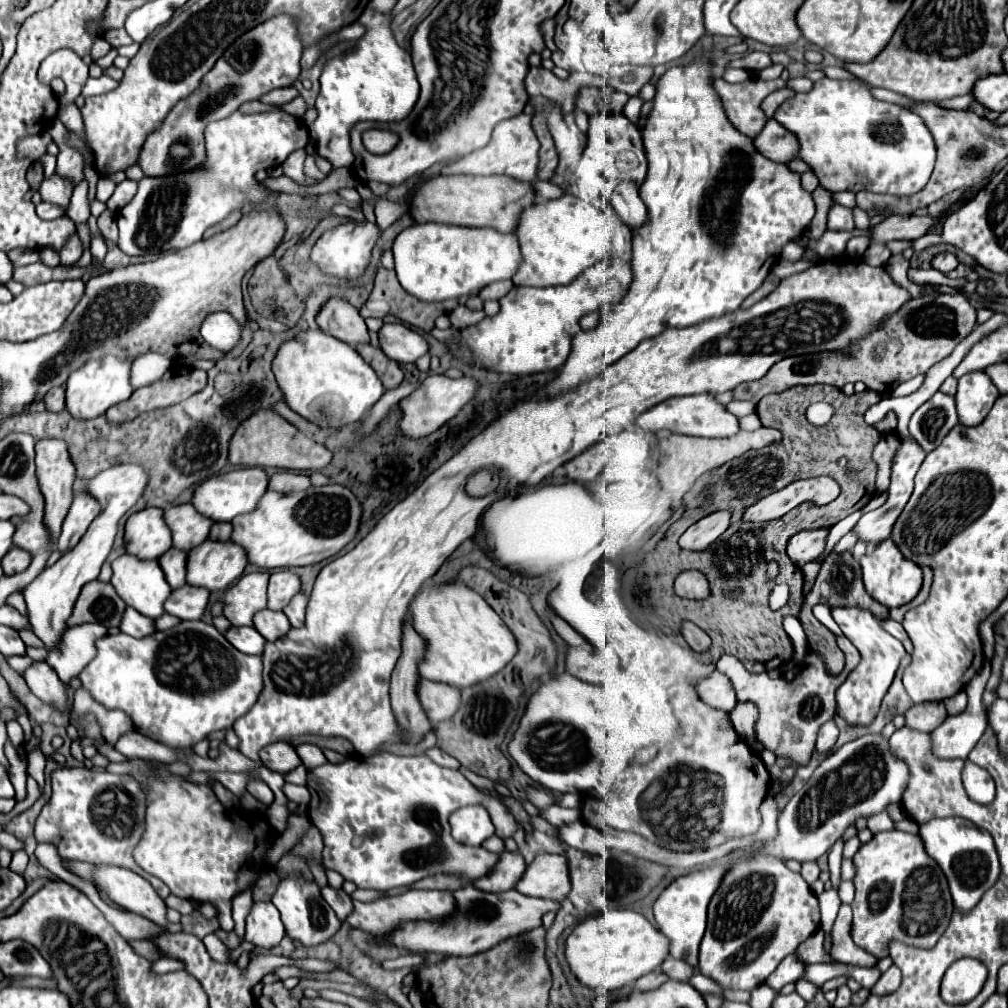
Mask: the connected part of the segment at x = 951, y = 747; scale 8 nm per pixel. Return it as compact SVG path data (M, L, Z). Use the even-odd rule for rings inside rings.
M986 661L981 667L981 671L971 679L971 681L965 686L964 691L968 697L967 709L955 717L947 717L945 723L941 723L933 733L933 751L937 757L943 757L943 759L951 759L951 757L961 757L961 759L967 759L967 755L971 753L971 749L977 745L977 741L981 739L985 727L987 727L987 713L983 709L983 703L981 703L981 695L983 695L983 689L985 689L985 683L988 682L991 676L991 663Z

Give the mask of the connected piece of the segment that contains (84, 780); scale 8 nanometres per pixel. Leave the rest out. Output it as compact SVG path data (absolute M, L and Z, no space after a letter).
M59 767L51 775L53 795L43 807L34 825L37 843L57 845L63 859L107 863L125 867L145 877L159 897L167 897L171 891L157 877L145 873L133 859L133 849L139 843L145 827L145 795L139 783L131 775L111 775L105 769L79 769Z

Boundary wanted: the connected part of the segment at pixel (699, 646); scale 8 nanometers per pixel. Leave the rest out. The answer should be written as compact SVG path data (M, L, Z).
M683 621L681 623L681 635L689 643L689 647L693 651L697 651L697 653L703 653L703 651L707 651L711 647L709 635L703 629L699 629L695 623L691 623L691 621Z

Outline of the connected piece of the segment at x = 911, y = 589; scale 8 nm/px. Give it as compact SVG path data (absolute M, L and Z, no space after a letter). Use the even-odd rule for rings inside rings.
M891 539L881 541L875 551L865 553L861 557L861 569L863 569L863 583L865 589L885 607L899 607L909 603L921 589L921 567L909 559L903 557L903 553L895 547L895 543Z

